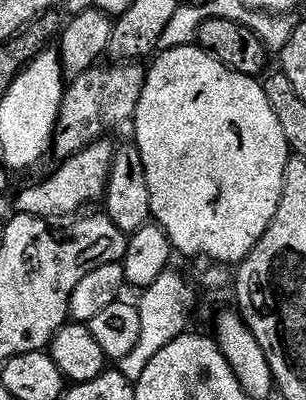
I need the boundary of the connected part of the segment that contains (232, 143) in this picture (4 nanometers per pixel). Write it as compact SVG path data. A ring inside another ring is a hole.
M198 44L162 50L151 63L133 118L133 144L145 159L154 224L169 235L176 254L208 257L208 262L224 267L238 266L257 247L273 223L273 215L277 215L289 160L285 131L281 131L269 99L265 99L262 84L256 78L234 73Z

